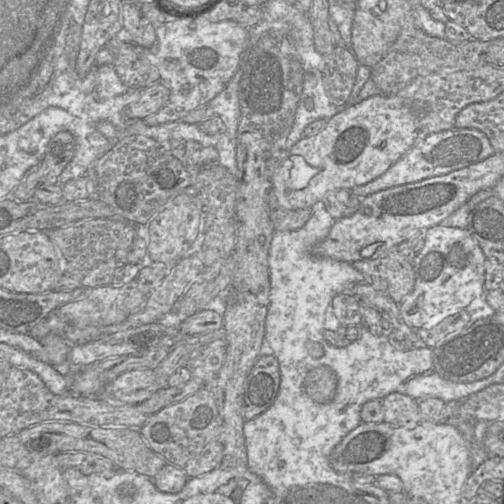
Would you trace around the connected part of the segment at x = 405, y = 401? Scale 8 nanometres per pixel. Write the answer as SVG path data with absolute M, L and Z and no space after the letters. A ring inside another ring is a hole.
M397 392L390 393L382 400L383 422L394 427L413 429L421 423L417 400Z

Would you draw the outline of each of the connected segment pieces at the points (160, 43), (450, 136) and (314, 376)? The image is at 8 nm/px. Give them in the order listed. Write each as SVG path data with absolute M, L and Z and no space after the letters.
M204 16L195 19L168 19L156 28L155 44L147 49L136 46L142 58L158 71L169 88L169 99L157 113L143 119L149 126L181 121L189 112L208 105L236 73L248 48L248 28L235 20L211 22Z
M454 127L450 130L421 135L419 140L385 173L364 185L354 187L351 192L355 196L364 198L384 189L448 174L481 162L495 153L488 137L473 128Z
M319 366L310 370L303 382L307 396L314 402L325 404L330 402L336 392L337 376L327 366Z

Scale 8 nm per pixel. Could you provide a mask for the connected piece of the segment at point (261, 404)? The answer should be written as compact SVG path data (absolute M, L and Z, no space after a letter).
M261 355L253 365L244 390L243 418L252 420L274 403L280 387L280 369L276 357Z

